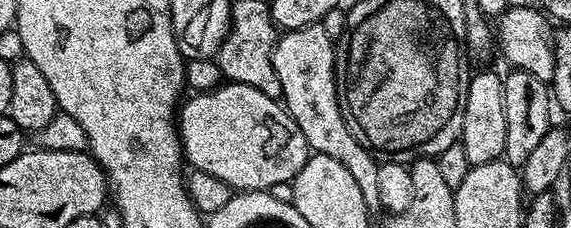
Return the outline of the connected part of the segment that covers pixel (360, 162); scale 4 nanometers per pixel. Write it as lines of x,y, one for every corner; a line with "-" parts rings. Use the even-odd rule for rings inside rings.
321,24
288,30
279,37
274,46
274,67
276,76
280,76
281,101
300,126
309,149
315,154
340,160
340,164
344,164
344,168
348,168
348,173
356,180
360,192
364,192
366,207
372,212
378,212
382,206
382,174
374,163
375,155
359,144
356,136
352,136
340,112
334,83
335,45
335,39
324,32

